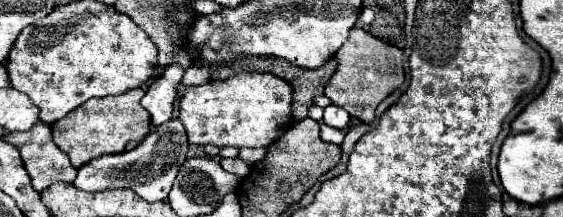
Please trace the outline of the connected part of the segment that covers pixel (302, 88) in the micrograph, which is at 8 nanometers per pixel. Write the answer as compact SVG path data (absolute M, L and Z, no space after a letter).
M248 56L248 58L234 58L234 64L224 64L224 66L216 66L216 68L212 68L212 78L216 80L224 80L224 78L228 78L228 76L232 76L234 72L238 72L238 70L262 70L262 72L272 72L272 74L276 74L276 76L280 76L280 78L286 78L290 84L292 84L292 88L294 88L294 120L302 120L302 118L306 118L308 116L308 106L314 102L314 98L318 96L318 94L324 94L324 86L328 84L328 80L330 80L330 76L334 74L334 70L336 70L336 66L338 66L338 62L332 58L332 60L328 60L322 68L316 68L316 70L306 70L306 68L298 68L298 66L294 66L294 64L286 64L286 60L282 60L282 58L276 58L276 56Z

